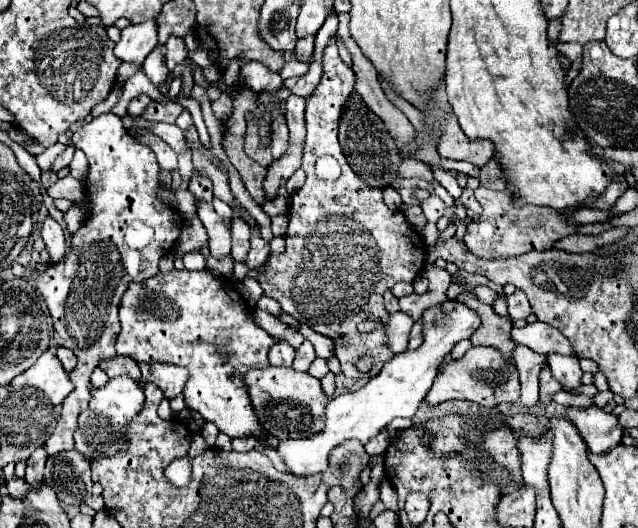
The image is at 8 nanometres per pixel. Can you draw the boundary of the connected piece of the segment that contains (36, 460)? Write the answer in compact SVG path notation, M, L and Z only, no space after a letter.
M38 447L38 451L34 451L26 463L24 479L28 485L42 485L44 463L46 463L46 451L44 451L44 447Z

